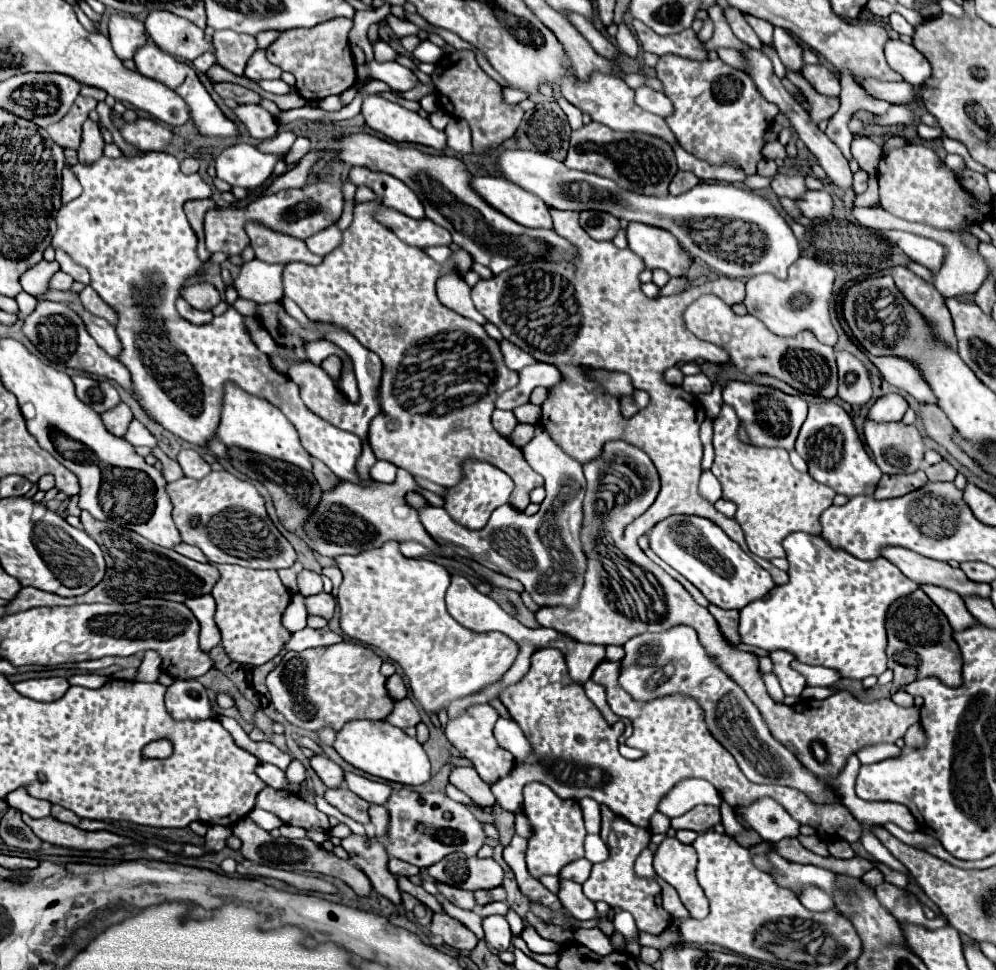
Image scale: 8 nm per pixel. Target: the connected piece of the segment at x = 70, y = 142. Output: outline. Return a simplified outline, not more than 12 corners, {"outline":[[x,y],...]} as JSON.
{"outline":[[77,96],[67,116],[47,134],[61,148],[77,150],[81,126],[95,100]]}

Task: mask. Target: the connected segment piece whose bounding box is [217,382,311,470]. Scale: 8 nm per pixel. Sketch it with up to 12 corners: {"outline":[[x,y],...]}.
{"outline":[[223,388],[225,446],[311,470],[295,426],[265,398]]}

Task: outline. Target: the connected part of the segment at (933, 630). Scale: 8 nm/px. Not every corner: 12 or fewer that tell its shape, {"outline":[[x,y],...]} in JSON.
{"outline":[[923,590],[885,618],[891,692],[919,678],[961,684],[961,652]]}

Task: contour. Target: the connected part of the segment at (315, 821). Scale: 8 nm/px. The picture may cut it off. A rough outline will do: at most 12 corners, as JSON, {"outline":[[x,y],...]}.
{"outline":[[259,792],[255,806],[285,824],[305,830],[329,830],[329,818],[299,794]]}

